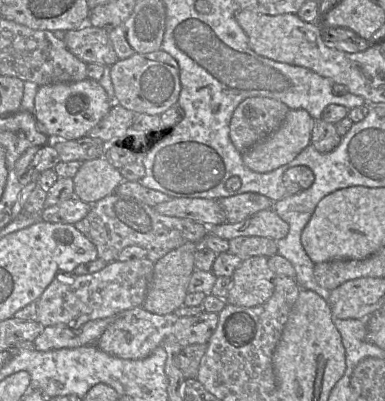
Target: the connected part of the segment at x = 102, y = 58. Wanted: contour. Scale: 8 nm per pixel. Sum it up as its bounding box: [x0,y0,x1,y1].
[64,24,117,67]

